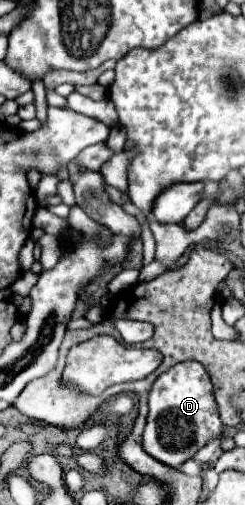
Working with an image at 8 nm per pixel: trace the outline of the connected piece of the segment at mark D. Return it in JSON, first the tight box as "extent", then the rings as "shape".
{"extent":[143,361,223,467],"shape":[[[183,361],[157,377],[148,396],[143,449],[169,467],[181,467],[209,439],[221,437],[223,423],[213,397],[213,385],[205,367],[196,361]]]}

